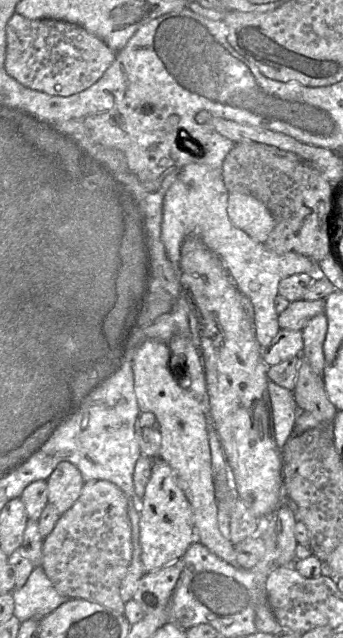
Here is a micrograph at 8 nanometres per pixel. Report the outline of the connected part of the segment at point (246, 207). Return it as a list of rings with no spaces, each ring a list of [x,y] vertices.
[[[230,192],[227,213],[236,227],[262,244],[275,225],[275,220],[265,204],[248,194]]]

